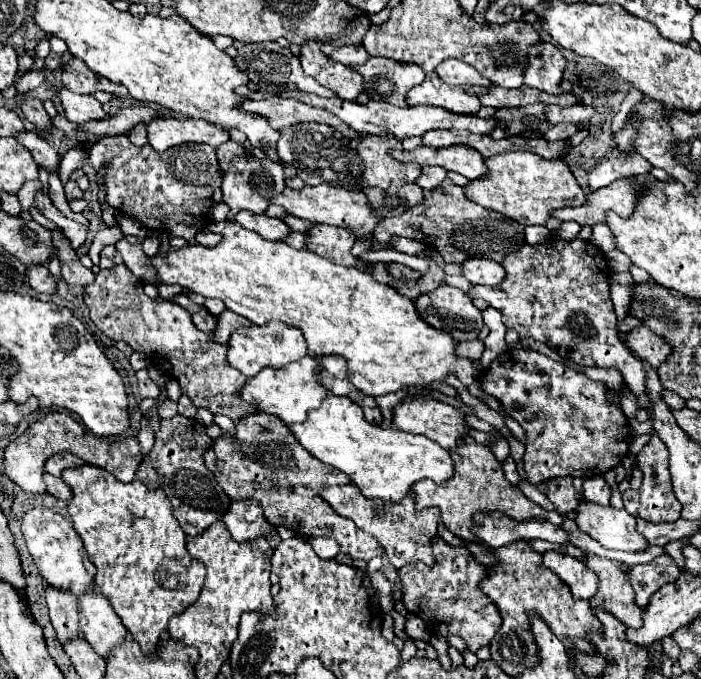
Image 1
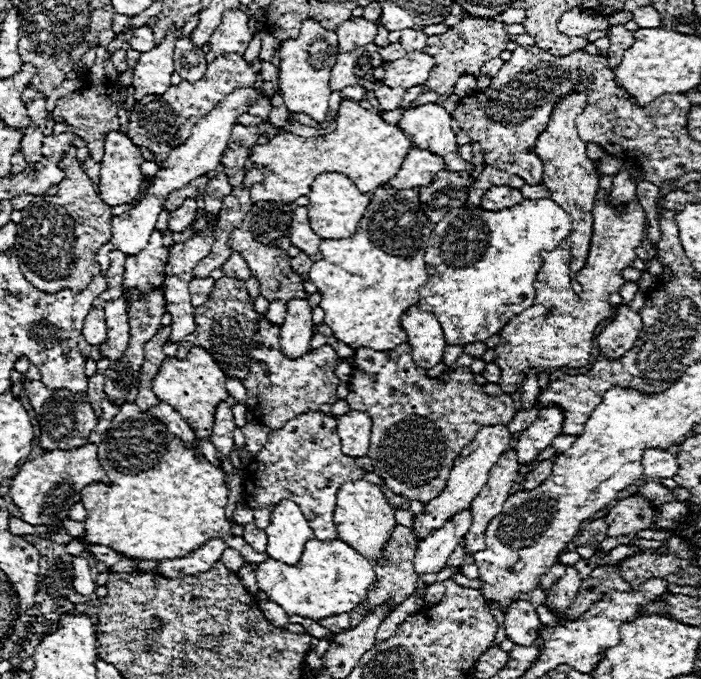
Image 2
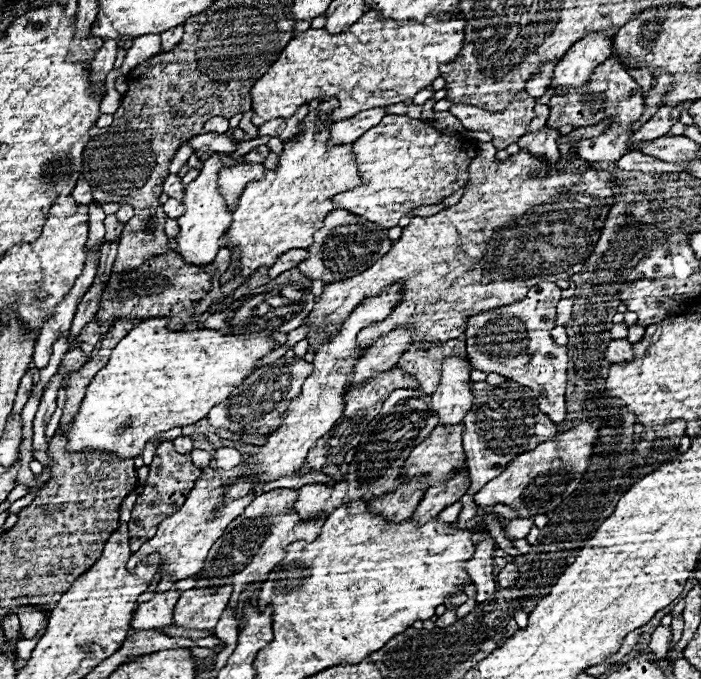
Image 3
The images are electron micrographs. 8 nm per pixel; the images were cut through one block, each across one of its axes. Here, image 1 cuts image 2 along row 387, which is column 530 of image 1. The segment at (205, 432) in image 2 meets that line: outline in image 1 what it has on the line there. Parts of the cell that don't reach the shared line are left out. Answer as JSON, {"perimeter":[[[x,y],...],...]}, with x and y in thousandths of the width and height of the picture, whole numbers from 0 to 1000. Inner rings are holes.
{"perimeter":[[[725,224],[710,233],[693,236],[696,256],[685,265],[676,265],[665,274],[670,295],[682,297],[690,306],[716,312],[745,333],[779,330],[787,321],[787,312],[807,303],[830,303],[836,286],[819,265],[810,242],[805,236],[776,236],[762,224]]]}

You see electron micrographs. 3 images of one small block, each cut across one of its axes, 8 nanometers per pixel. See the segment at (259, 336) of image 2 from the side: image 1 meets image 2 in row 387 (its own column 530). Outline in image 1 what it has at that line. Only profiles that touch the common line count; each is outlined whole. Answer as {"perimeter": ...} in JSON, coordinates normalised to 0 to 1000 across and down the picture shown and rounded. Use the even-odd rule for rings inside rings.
{"perimeter":[[[785,348],[779,356],[770,359],[750,359],[745,368],[725,374],[716,383],[716,392],[722,398],[722,409],[710,421],[676,421],[676,427],[668,433],[670,439],[690,439],[702,454],[716,459],[716,474],[722,483],[730,483],[742,492],[742,498],[762,498],[767,504],[776,504],[787,515],[793,515],[799,524],[813,527],[816,533],[827,539],[862,539],[862,542],[882,542],[890,554],[893,568],[910,583],[913,601],[922,601],[922,566],[919,566],[919,539],[893,518],[887,504],[882,501],[879,486],[879,462],[870,442],[870,392],[864,377],[856,365],[850,365],[842,353],[816,351],[802,353],[793,348]]]}

